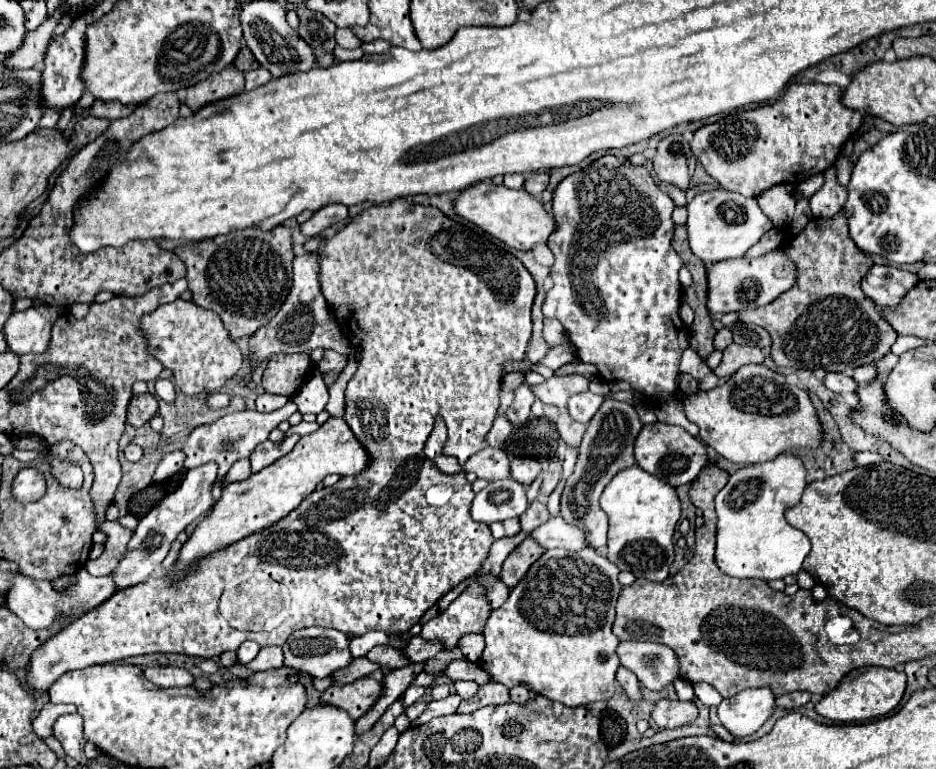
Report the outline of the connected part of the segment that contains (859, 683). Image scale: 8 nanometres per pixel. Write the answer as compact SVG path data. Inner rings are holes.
M860 667L850 671L836 689L832 689L824 699L816 705L816 713L838 723L850 721L870 721L888 715L902 699L906 689L904 671L886 669L886 667Z

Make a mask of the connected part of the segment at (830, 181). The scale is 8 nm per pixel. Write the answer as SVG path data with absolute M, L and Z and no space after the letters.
M834 167L828 169L828 173L824 173L824 175L826 175L824 187L820 191L816 191L814 197L810 199L810 209L814 217L824 214L832 217L836 213L836 209L842 209L842 205L848 197L848 191L836 183Z

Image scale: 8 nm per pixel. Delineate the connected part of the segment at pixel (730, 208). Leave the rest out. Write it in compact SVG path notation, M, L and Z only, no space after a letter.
M712 189L696 195L688 203L688 241L698 259L706 265L744 257L746 251L760 241L760 237L772 229L768 217L760 211L756 199L742 197L726 189Z

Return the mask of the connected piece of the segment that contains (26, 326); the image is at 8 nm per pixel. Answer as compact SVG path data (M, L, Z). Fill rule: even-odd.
M38 305L26 311L14 311L4 325L8 349L16 355L44 353L50 341L50 329L58 319L60 309Z

